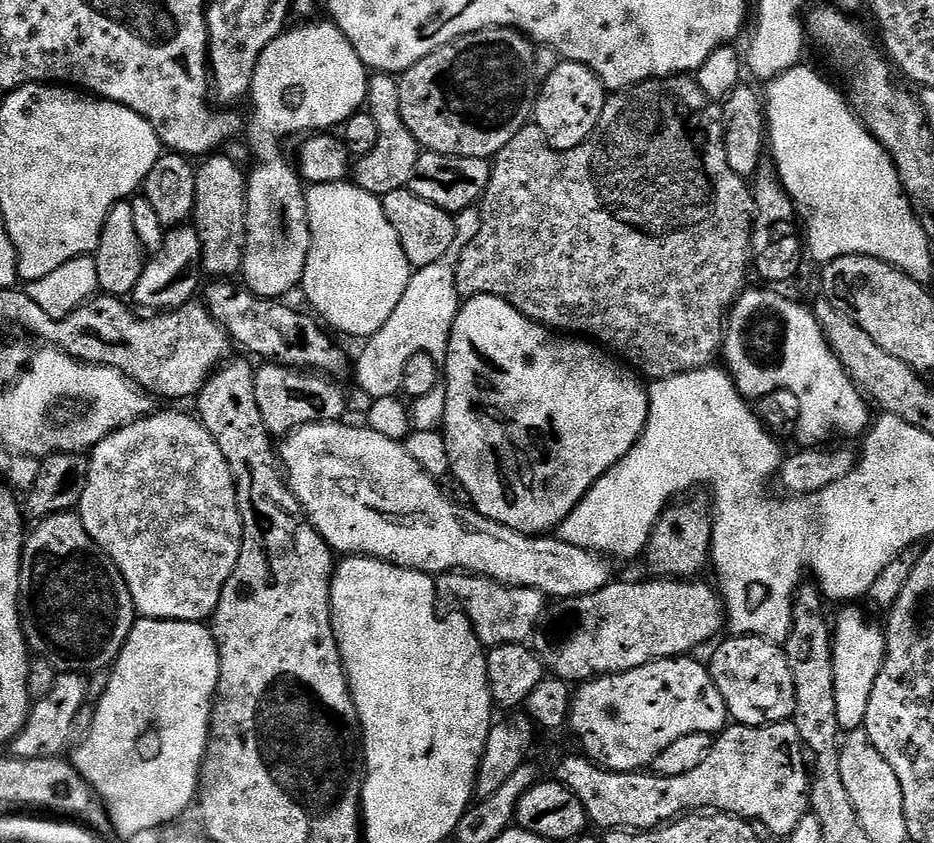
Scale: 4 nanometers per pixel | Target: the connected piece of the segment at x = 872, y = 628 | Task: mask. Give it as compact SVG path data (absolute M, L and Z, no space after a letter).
M844 606L840 617L834 620L832 657L834 658L834 698L838 701L838 722L841 729L863 729L870 690L884 665L886 642L884 628L876 625L860 606Z

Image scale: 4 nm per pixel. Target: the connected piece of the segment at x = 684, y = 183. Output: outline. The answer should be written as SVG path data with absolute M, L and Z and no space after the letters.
M688 74L662 76L658 80L647 80L641 84L636 84L632 88L626 88L623 92L611 93L605 99L602 118L598 122L598 126L592 131L590 138L586 142L582 142L582 146L574 146L574 150L566 150L565 152L554 150L546 142L546 134L542 134L542 130L535 122L530 122L525 128L518 130L518 134L514 134L514 138L510 138L510 142L506 142L504 149L491 161L491 166L490 186L484 191L484 199L478 205L480 217L482 218L482 226L478 230L478 235L475 236L474 242L470 242L470 246L466 246L466 250L462 250L462 258L458 261L457 292L461 298L469 296L497 296L498 298L502 298L506 302L510 302L522 314L526 314L526 318L543 324L544 327L553 329L557 333L579 334L581 337L591 338L597 345L603 346L605 349L615 353L625 365L631 366L641 377L649 376L649 381L652 382L665 380L671 376L686 374L687 372L699 372L700 369L709 367L715 361L712 360L715 356L717 359L721 355L728 314L732 311L732 305L740 297L741 292L745 291L746 283L744 284L744 279L747 278L748 272L750 276L752 221L756 215L756 203L752 197L752 188L749 181L743 176L734 174L734 170L730 168L730 162L726 160L723 107L717 101L708 98L706 93L701 90L695 78Z

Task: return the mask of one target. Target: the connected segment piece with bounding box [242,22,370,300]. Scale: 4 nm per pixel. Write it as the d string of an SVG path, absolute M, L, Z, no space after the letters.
M304 22L301 28L289 27L278 38L274 38L274 42L270 42L270 46L266 46L266 50L262 50L262 54L258 58L258 66L254 70L254 82L250 93L250 101L252 100L252 121L249 119L246 124L246 137L252 143L252 152L256 156L260 156L260 161L256 164L253 172L247 173L248 178L248 217L246 218L246 230L248 231L248 241L246 242L246 250L244 251L244 266L242 269L243 283L256 296L264 296L267 300L280 300L284 298L287 292L292 292L301 287L304 271L306 270L306 262L308 261L308 251L312 245L310 238L310 226L308 225L308 207L306 206L306 188L300 178L297 165L292 164L283 156L284 148L280 145L280 140L288 140L291 136L303 137L305 134L320 134L325 130L339 129L347 122L355 112L361 111L365 107L368 98L368 82L370 79L369 69L365 68L364 63L358 58L358 54L354 50L354 46L350 46L350 42L346 38L346 34L342 34L342 30L334 23L325 22L325 24L312 24L316 22Z

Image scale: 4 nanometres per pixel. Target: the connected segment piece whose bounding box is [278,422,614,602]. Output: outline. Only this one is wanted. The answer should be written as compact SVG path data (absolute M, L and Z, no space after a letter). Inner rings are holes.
M333 422L330 424L307 424L301 428L293 428L287 436L283 437L278 444L278 455L282 465L282 471L288 481L288 489L298 498L298 502L304 507L304 513L308 515L308 520L318 530L318 534L328 544L336 554L351 554L353 556L372 556L376 560L384 560L388 564L396 564L399 568L413 568L416 572L426 572L429 574L443 574L446 572L471 572L474 576L485 576L491 580L497 580L500 584L505 584L511 588L529 588L538 590L545 598L551 598L559 602L578 598L586 594L594 594L602 590L607 584L613 583L612 576L613 561L609 557L599 553L586 550L582 546L570 546L570 542L557 538L552 534L541 534L539 536L528 536L524 532L514 530L510 525L502 522L494 522L486 518L482 513L464 502L457 502L447 491L439 488L437 477L430 475L414 460L407 452L405 445L394 438L386 438L377 431L361 426L355 428L349 422Z

